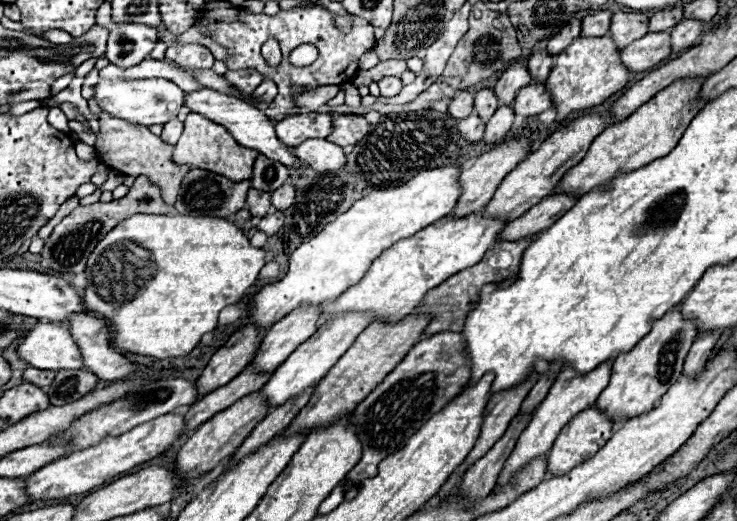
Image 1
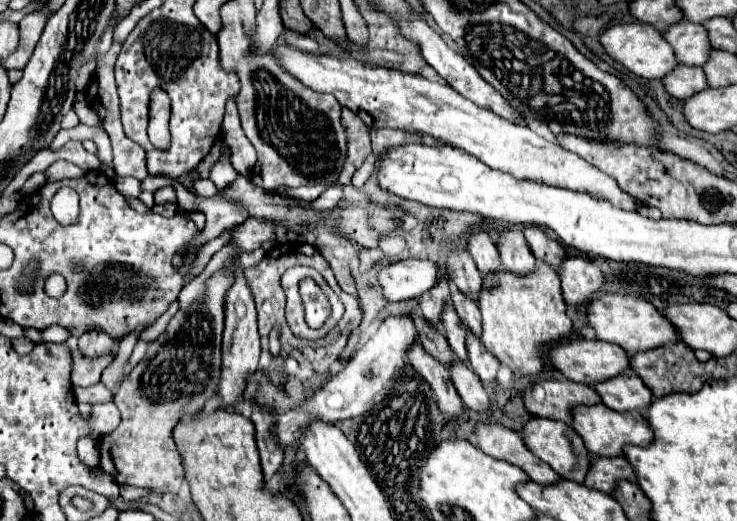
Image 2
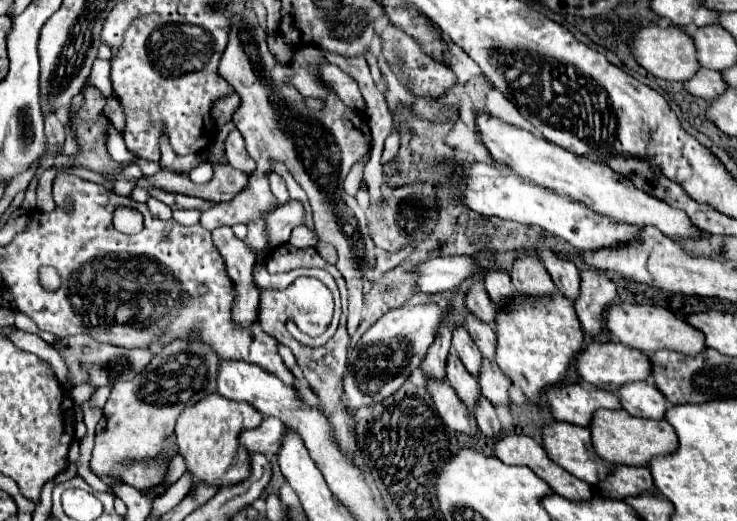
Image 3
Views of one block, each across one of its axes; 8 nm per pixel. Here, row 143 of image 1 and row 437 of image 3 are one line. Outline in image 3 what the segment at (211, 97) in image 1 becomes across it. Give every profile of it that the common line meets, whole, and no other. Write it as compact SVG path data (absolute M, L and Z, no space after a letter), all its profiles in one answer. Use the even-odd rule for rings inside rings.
M264 418L264 422L258 428L242 430L238 440L250 454L266 454L274 456L280 448L280 440L284 434L284 424L278 418Z

